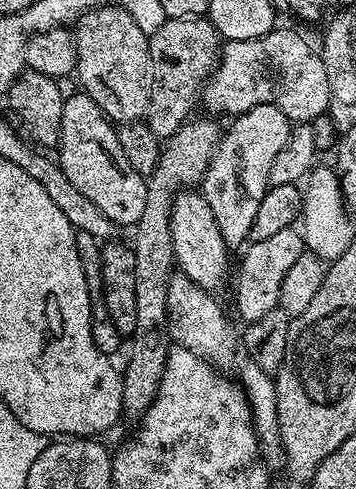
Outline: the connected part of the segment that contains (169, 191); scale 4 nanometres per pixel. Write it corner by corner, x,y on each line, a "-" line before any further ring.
198,118
190,119
185,125
179,129
174,136
170,136
168,140
164,141
163,147
161,149
161,157
157,163
157,168
153,171
153,175
148,177
147,180
147,198
145,199
145,205
143,206
143,218
135,225
135,231
137,232
131,239
131,247
133,253
135,254
135,318
137,319
137,325
133,331
131,337
131,343
133,343
133,349
129,352
129,361
126,362
125,368
123,364
123,375
121,381
123,382
123,402
121,403
122,413
126,417
133,416
133,418
140,418
144,412
149,409
151,402
155,398
155,394
159,390
159,382
163,378
163,370
167,366
167,358
169,357
169,350
171,347
171,341
169,338
169,311
167,310
167,286
169,285
169,279
175,275
175,261
173,258
173,243
171,242
171,230
169,229
169,215
173,209
173,198
174,195
182,190
192,189
194,186
200,185
202,178
205,176
205,171
207,166
211,162
211,158
215,154
217,149
217,144
222,138
223,128
222,125
217,125
213,118
205,118
209,120
197,120

